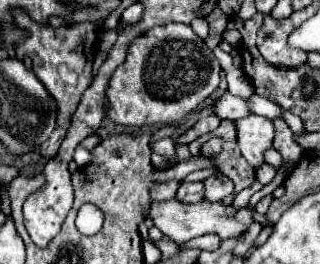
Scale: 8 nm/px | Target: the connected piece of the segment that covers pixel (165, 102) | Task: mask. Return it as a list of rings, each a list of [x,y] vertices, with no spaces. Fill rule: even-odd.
[[[157,26],[131,42],[127,60],[109,80],[109,108],[105,116],[119,126],[153,126],[183,120],[195,112],[217,88],[221,66],[213,50],[199,38],[191,26]]]

